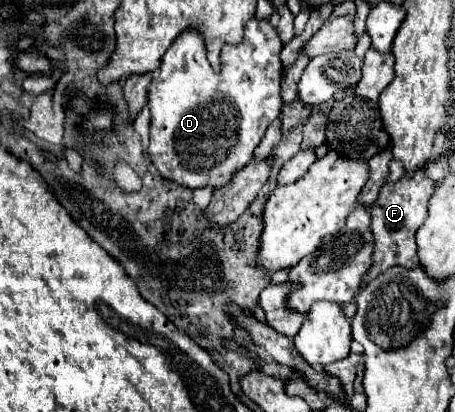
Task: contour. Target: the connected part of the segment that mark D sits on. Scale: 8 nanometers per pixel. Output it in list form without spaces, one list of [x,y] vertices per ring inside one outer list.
[[[252,18],[244,28],[244,40],[236,46],[228,44],[220,52],[220,72],[214,72],[204,50],[204,38],[196,28],[184,30],[162,56],[162,66],[154,72],[148,88],[150,106],[150,146],[148,156],[162,178],[174,180],[186,188],[220,188],[232,180],[232,174],[244,168],[260,144],[266,128],[278,118],[282,108],[280,62],[282,42],[278,30],[268,20]]]

